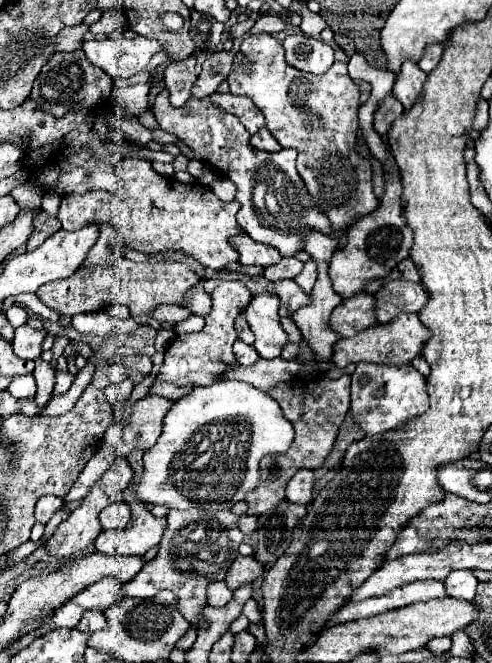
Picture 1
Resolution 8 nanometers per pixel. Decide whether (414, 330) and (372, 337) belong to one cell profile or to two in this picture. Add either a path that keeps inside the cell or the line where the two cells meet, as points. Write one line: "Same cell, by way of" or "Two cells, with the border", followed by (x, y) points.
Same cell, by way of (413, 327), (392, 335)

